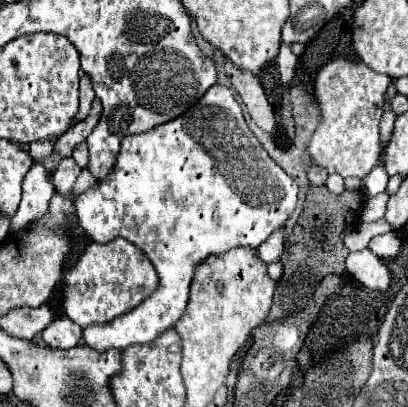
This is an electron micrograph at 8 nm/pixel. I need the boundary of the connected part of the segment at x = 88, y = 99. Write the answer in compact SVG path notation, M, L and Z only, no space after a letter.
M82 72L82 74L80 74L80 114L76 116L78 120L84 120L84 118L88 116L94 98L96 98L96 94L94 94L94 90L92 90L90 76Z

